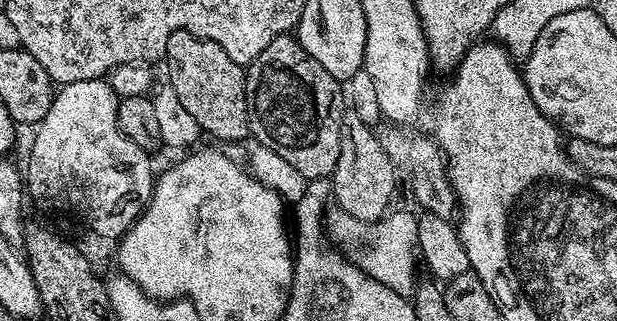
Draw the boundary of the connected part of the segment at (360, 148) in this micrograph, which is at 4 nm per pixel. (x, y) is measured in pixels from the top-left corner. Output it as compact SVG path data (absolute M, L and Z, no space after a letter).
M346 112L341 118L341 150L339 151L339 163L335 163L335 171L332 180L332 200L336 208L342 209L348 215L365 222L382 220L390 212L389 204L393 201L393 181L395 182L395 170L393 164L387 159L387 153L381 148L374 126L366 118L360 117L355 112Z

